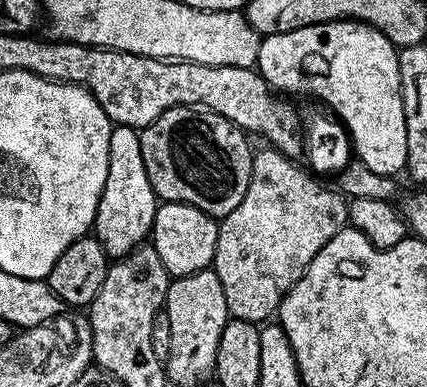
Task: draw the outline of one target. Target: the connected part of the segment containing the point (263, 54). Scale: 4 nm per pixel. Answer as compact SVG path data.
M342 19L262 36L255 68L274 90L310 93L326 101L338 113L333 112L340 123L348 129L356 160L367 163L367 167L371 167L371 171L378 175L393 177L397 172L402 172L407 163L407 123L403 119L398 52L398 46L392 45L387 35L380 33L374 25Z

